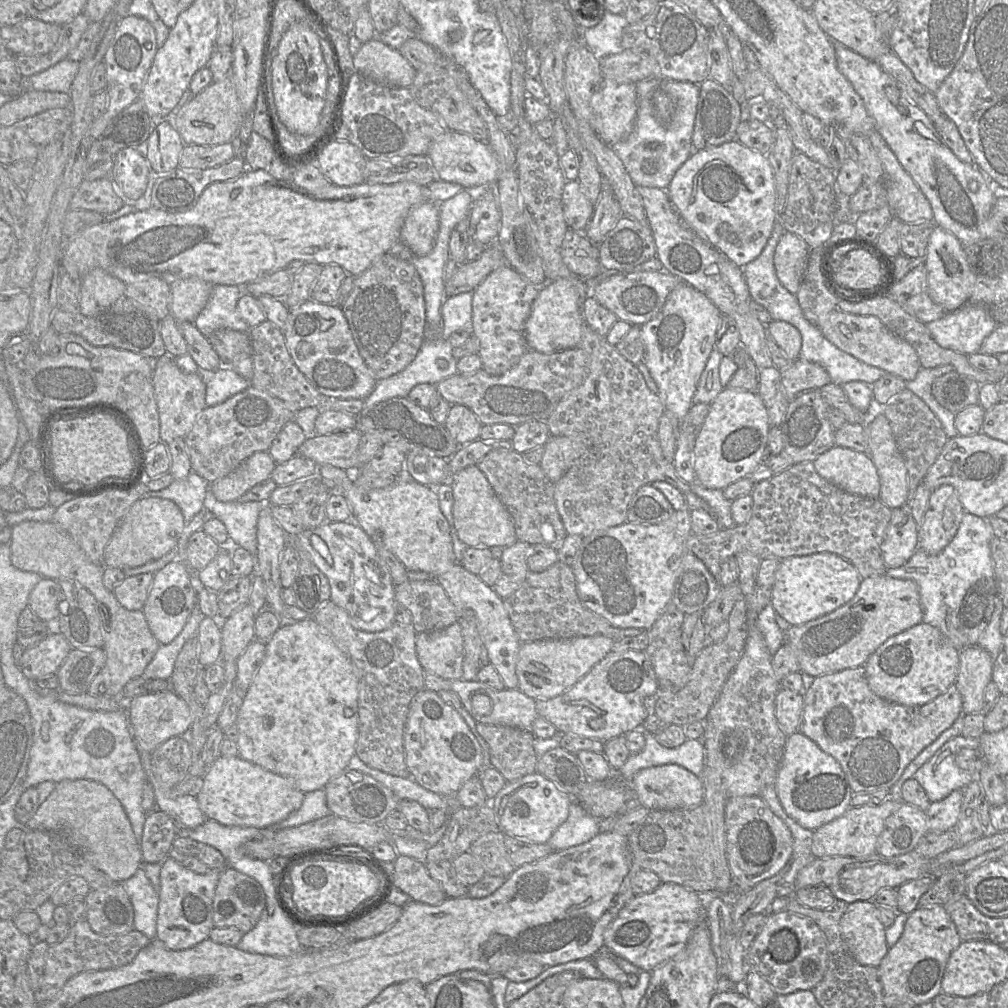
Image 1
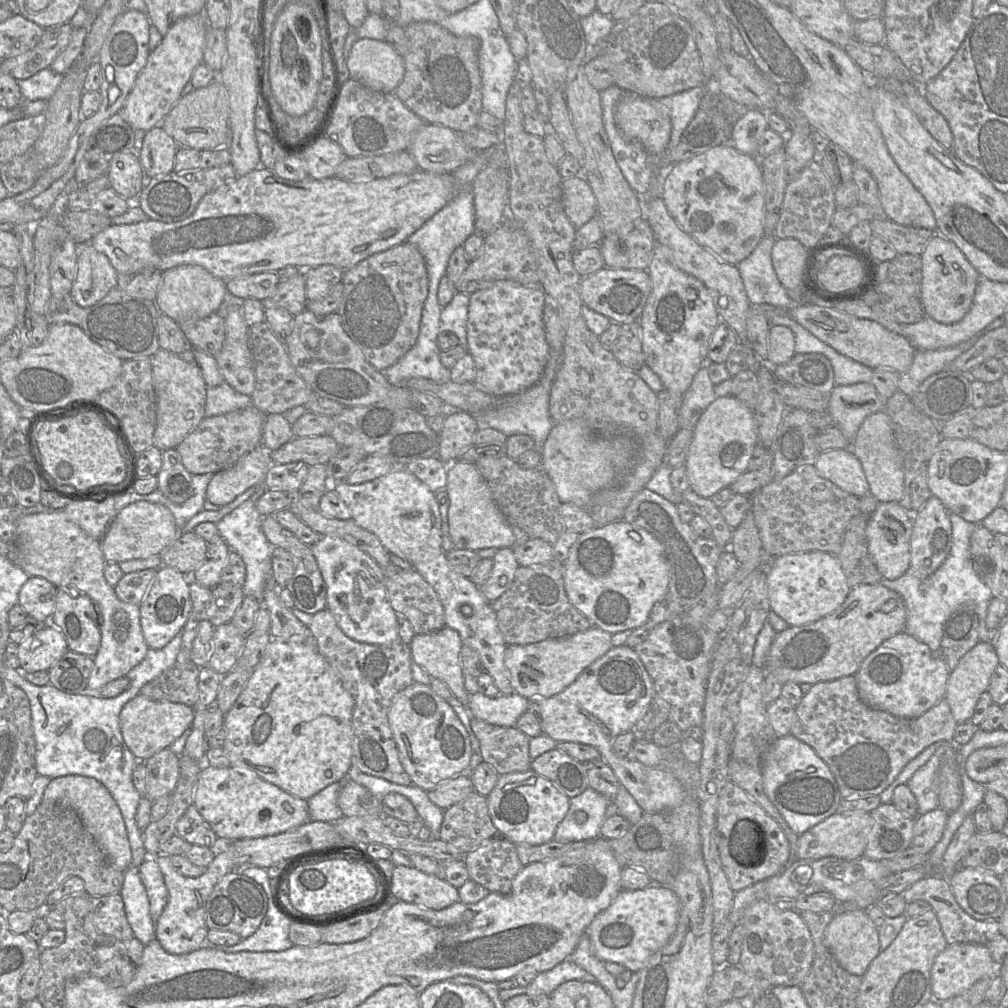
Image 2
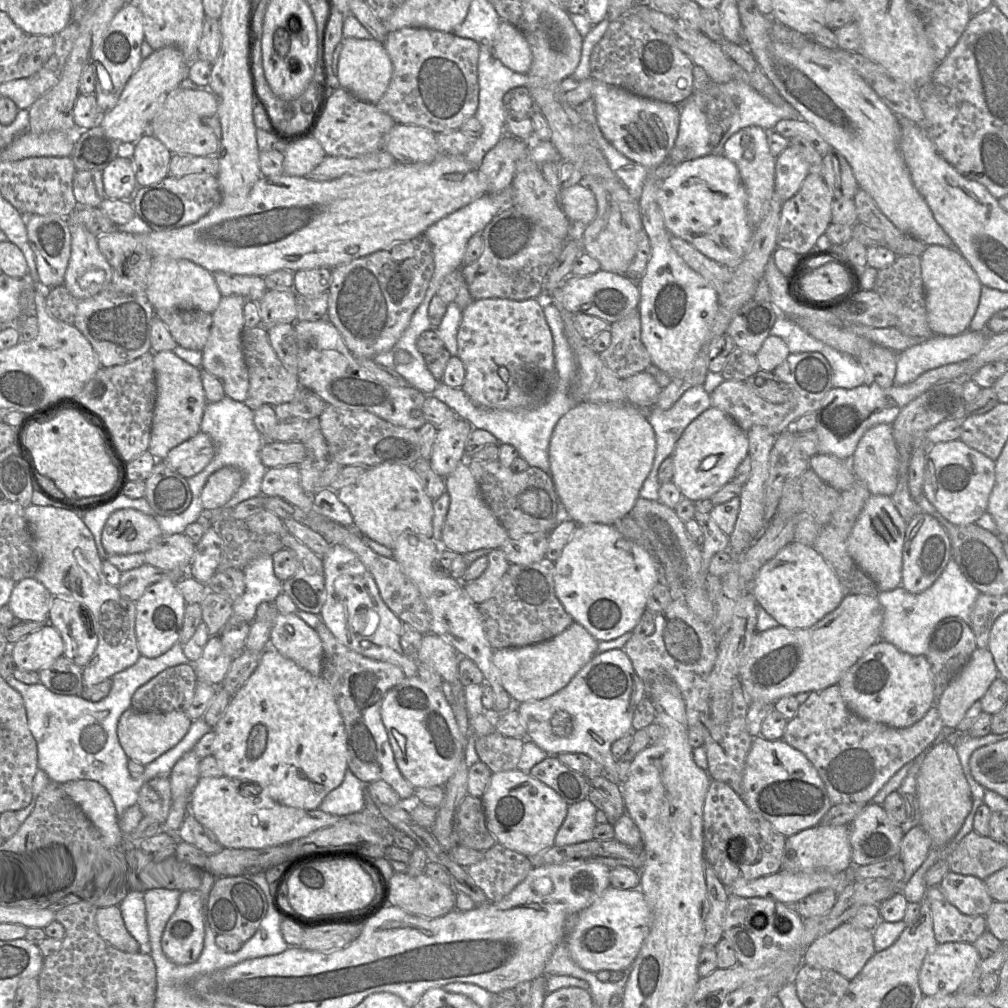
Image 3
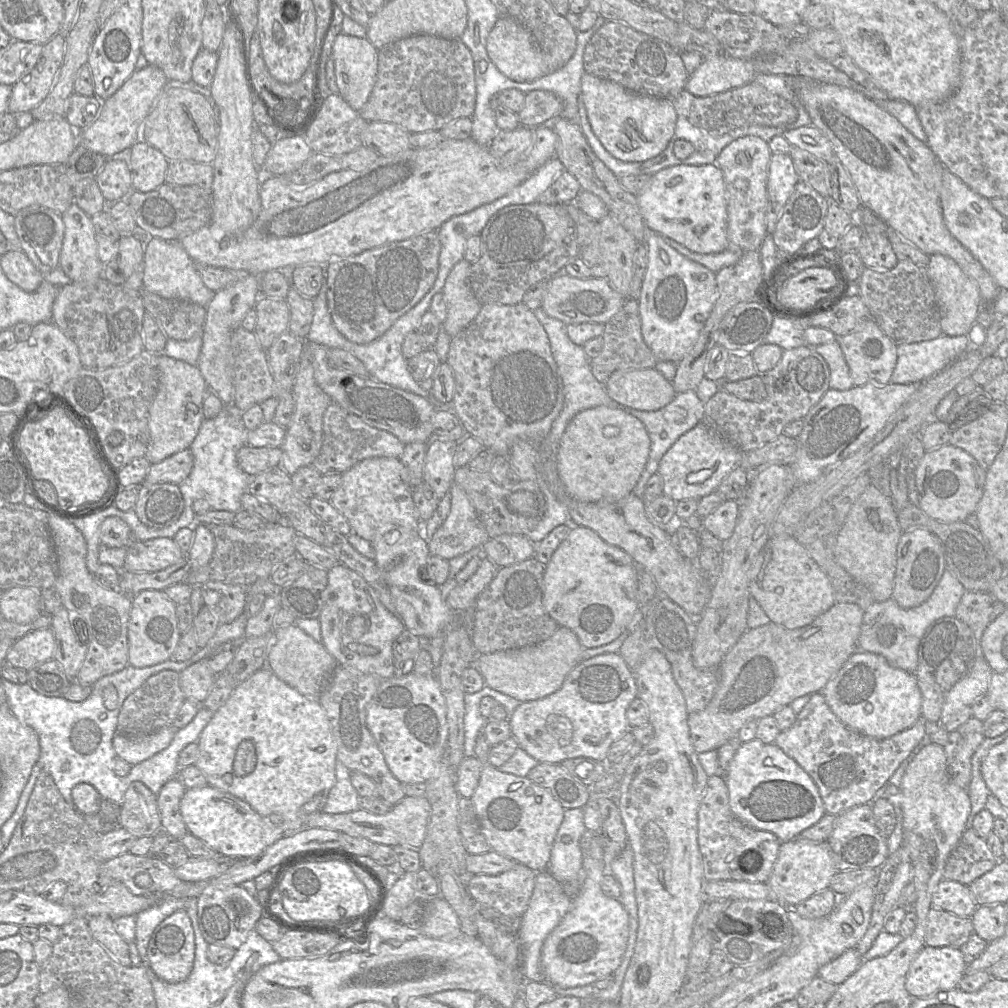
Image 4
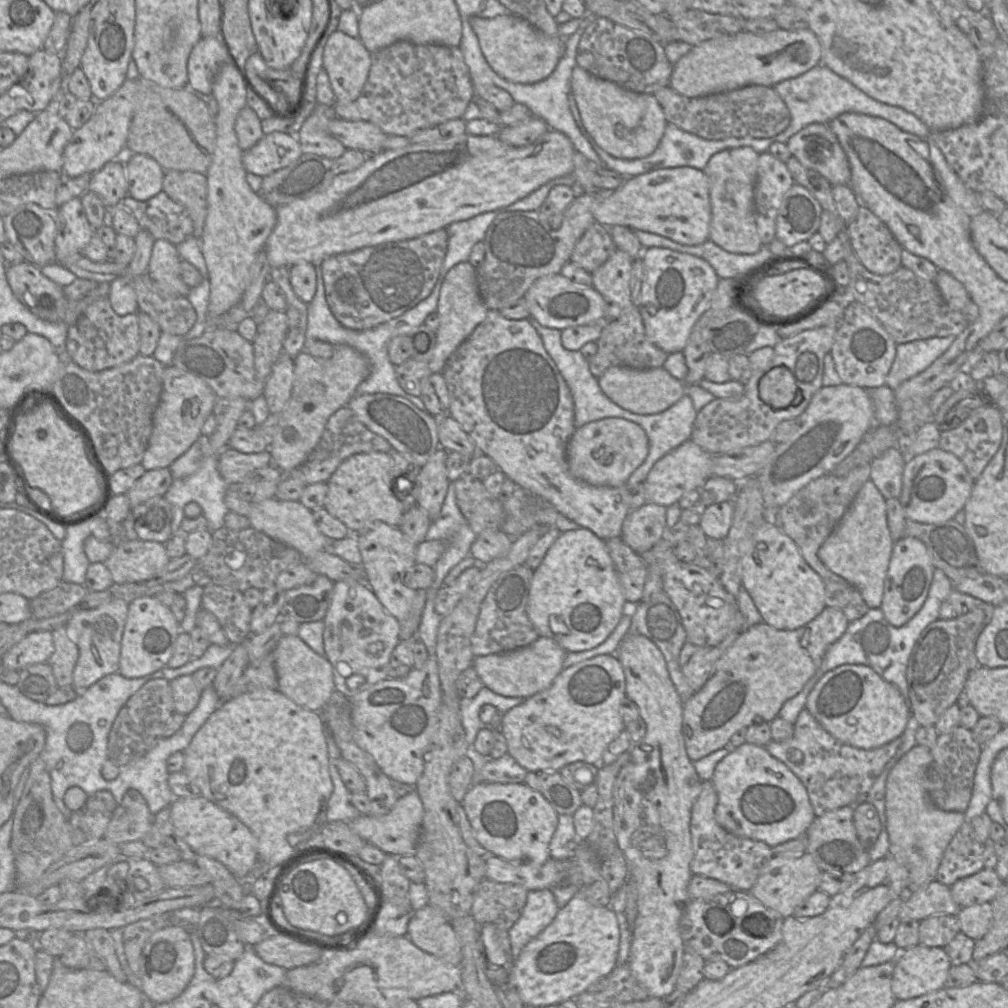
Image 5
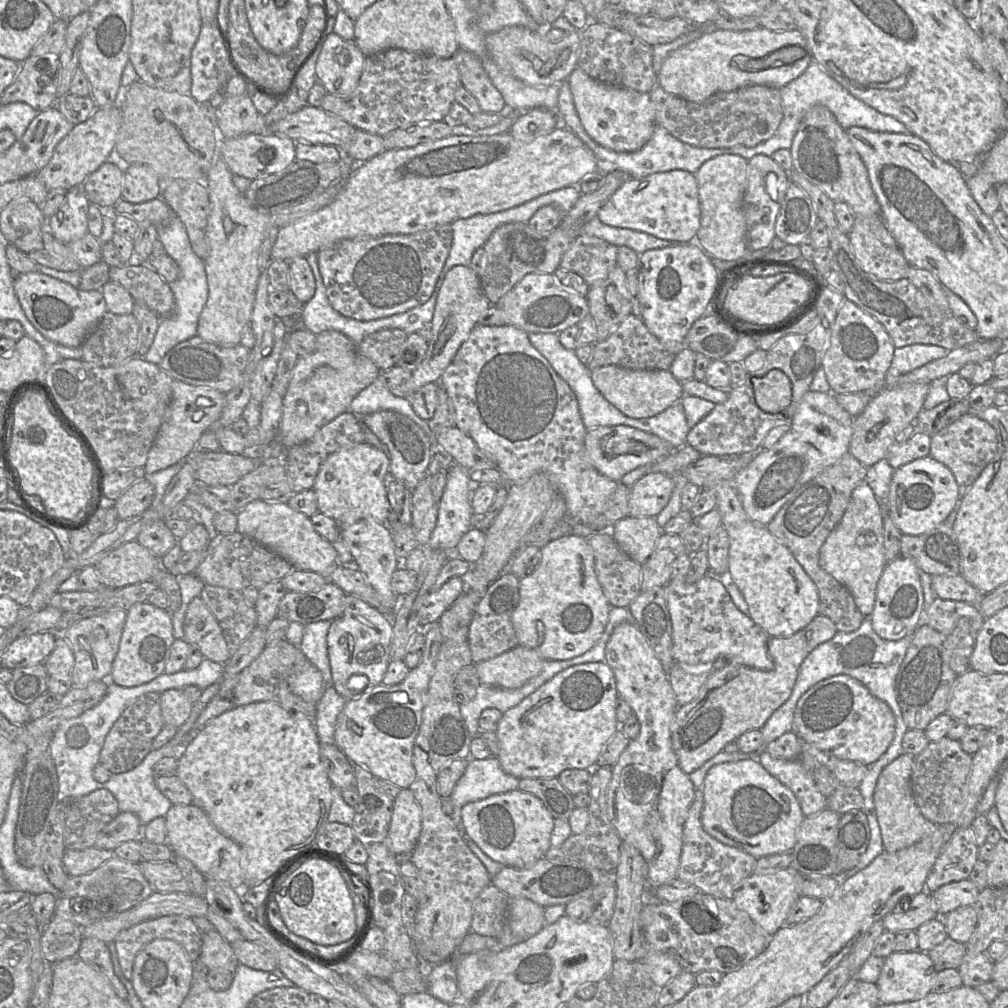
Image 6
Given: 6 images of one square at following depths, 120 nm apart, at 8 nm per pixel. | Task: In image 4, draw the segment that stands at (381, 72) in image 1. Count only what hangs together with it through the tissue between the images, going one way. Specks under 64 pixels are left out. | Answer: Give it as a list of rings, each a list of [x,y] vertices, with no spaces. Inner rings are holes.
[[[340,33],[332,49],[337,93],[359,111],[368,101],[374,88],[378,71],[378,49],[367,38],[358,38]]]

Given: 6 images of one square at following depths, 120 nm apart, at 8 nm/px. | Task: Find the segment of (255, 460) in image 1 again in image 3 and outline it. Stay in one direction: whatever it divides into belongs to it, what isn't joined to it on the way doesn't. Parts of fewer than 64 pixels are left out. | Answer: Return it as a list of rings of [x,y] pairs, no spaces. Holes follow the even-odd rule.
[[[226,466],[209,476],[202,492],[204,509],[222,508],[237,492],[244,480],[244,473],[234,466]]]

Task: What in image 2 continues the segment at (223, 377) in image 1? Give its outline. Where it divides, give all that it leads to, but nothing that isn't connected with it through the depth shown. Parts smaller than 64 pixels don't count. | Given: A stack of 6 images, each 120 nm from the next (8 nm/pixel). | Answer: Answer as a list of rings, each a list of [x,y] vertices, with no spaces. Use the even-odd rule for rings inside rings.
[[[229,384],[207,387],[204,417],[224,415],[252,405],[250,396],[240,394]]]

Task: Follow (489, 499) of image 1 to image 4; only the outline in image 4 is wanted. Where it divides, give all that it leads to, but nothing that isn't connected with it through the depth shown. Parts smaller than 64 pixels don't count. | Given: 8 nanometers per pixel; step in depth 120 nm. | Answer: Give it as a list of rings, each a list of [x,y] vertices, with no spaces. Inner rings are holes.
[[[453,483],[449,493],[450,512],[428,542],[431,556],[438,556],[448,561],[475,547],[482,547],[489,539],[465,491]]]

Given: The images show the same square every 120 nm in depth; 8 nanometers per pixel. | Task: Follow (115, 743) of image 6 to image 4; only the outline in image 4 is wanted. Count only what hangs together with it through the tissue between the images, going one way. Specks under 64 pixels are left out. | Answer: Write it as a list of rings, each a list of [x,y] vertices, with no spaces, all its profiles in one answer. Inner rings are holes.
[[[173,670],[160,671],[126,698],[118,717],[117,732],[140,736],[172,725],[185,701],[186,697],[180,686],[180,673]]]

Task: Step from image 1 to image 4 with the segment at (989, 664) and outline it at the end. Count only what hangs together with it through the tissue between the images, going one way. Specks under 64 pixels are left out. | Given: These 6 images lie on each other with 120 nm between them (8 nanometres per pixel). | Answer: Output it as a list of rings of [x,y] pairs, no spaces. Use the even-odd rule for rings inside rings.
[[[984,657],[975,658],[968,673],[963,676],[945,697],[939,722],[944,726],[950,716],[960,709],[971,706],[986,695],[994,671]]]

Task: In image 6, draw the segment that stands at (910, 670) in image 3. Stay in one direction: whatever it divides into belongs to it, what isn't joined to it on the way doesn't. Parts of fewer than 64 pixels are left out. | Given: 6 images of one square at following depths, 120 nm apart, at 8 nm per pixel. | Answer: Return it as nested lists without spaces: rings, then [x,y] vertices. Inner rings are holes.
[[[841,674],[825,679],[799,699],[793,731],[802,742],[842,760],[870,766],[888,749],[894,739],[896,720],[890,706],[875,697],[857,679]]]

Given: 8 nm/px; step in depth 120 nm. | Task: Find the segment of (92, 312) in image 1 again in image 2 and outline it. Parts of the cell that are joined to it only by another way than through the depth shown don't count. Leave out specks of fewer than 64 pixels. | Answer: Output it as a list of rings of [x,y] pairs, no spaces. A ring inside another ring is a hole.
[[[90,242],[78,245],[77,273],[70,291],[78,306],[86,308],[99,302],[117,286],[117,278],[118,273],[106,255],[97,251]]]

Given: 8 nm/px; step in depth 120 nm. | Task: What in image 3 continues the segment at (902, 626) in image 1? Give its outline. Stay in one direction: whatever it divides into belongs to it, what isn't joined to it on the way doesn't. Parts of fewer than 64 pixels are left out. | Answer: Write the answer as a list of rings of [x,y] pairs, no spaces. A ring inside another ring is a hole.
[[[855,594],[844,596],[836,609],[808,628],[789,629],[779,625],[763,632],[757,632],[740,670],[741,686],[746,697],[750,702],[774,705],[786,696],[821,691],[838,684],[844,674],[865,652],[882,640],[882,624],[883,607],[878,597]]]

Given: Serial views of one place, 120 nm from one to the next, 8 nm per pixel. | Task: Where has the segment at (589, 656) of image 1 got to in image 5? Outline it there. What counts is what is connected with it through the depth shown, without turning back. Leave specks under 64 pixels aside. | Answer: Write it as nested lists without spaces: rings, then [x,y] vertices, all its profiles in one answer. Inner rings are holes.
[[[538,637],[531,644],[508,652],[474,658],[473,665],[484,686],[504,697],[530,698],[549,688],[563,670],[567,652],[549,637]]]

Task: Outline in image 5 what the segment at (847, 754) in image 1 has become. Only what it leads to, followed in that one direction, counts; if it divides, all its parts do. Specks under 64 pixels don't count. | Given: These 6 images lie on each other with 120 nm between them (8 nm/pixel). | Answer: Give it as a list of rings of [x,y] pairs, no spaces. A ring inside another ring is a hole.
[[[804,708],[794,724],[793,736],[783,742],[771,741],[765,748],[800,779],[816,817],[820,817],[845,806],[854,806],[859,796],[866,796],[901,744],[901,736],[869,750],[844,744],[828,733]]]

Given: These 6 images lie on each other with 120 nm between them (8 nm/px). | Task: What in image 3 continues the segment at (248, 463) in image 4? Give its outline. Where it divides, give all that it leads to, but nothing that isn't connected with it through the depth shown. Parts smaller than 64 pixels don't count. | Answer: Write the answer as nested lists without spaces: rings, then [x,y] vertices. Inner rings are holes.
[[[264,441],[260,450],[263,465],[269,468],[299,465],[306,456],[306,449],[300,441]]]

